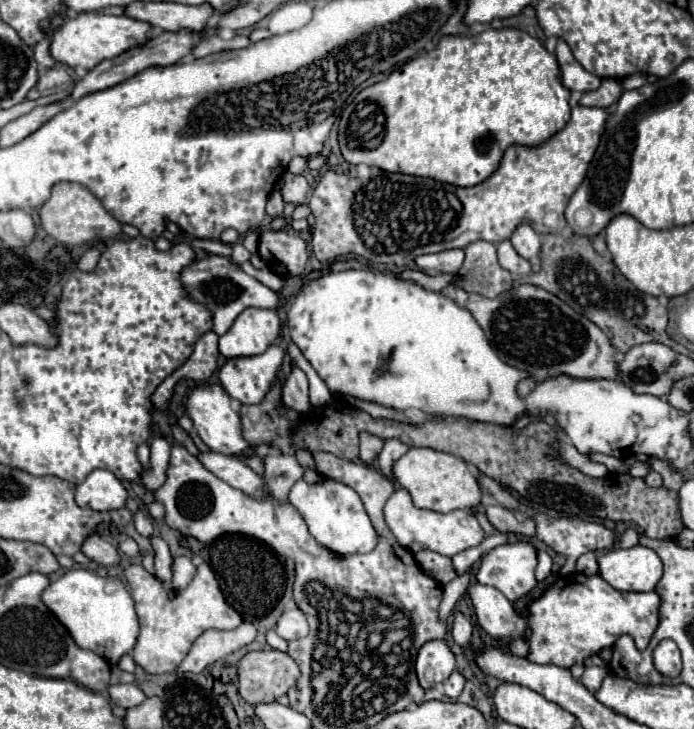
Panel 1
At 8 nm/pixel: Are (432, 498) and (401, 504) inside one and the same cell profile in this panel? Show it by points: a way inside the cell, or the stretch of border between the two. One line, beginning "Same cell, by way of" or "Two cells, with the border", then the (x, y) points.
Two cells, with the border (399, 487), (404, 487), (408, 490), (416, 508), (441, 513), (452, 512), (452, 510), (474, 511)

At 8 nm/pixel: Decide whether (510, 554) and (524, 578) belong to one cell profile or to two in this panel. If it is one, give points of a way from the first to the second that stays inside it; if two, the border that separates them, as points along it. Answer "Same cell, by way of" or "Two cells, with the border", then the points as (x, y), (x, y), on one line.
Same cell, by way of (513, 566)

